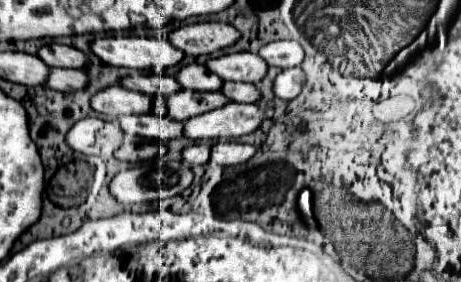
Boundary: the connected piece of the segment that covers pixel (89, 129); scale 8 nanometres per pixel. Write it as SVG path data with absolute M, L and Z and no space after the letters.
M84 118L72 126L66 142L72 150L86 156L106 156L116 152L122 144L124 132L116 122L104 122L100 118Z

